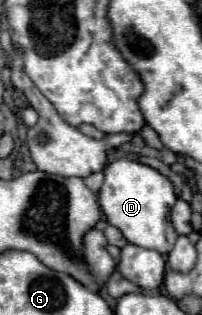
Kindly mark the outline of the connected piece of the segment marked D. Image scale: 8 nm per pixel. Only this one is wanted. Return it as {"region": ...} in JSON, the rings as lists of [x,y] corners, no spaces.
{"region":[[[118,158],[104,168],[104,184],[98,192],[100,208],[106,214],[106,220],[116,226],[130,244],[168,254],[178,238],[174,228],[170,228],[170,204],[176,200],[174,184],[146,164]]]}

